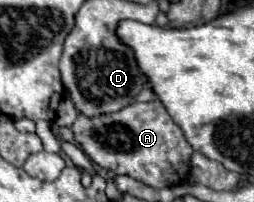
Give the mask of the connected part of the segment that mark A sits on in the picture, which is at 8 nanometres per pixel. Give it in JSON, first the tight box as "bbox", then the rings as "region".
{"bbox":[71,100,193,186],"region":[[[159,100],[133,102],[133,106],[127,106],[117,114],[105,114],[105,118],[81,118],[79,114],[71,130],[75,134],[75,142],[95,164],[113,170],[115,174],[131,176],[145,186],[177,186],[189,172],[193,148]]]}

